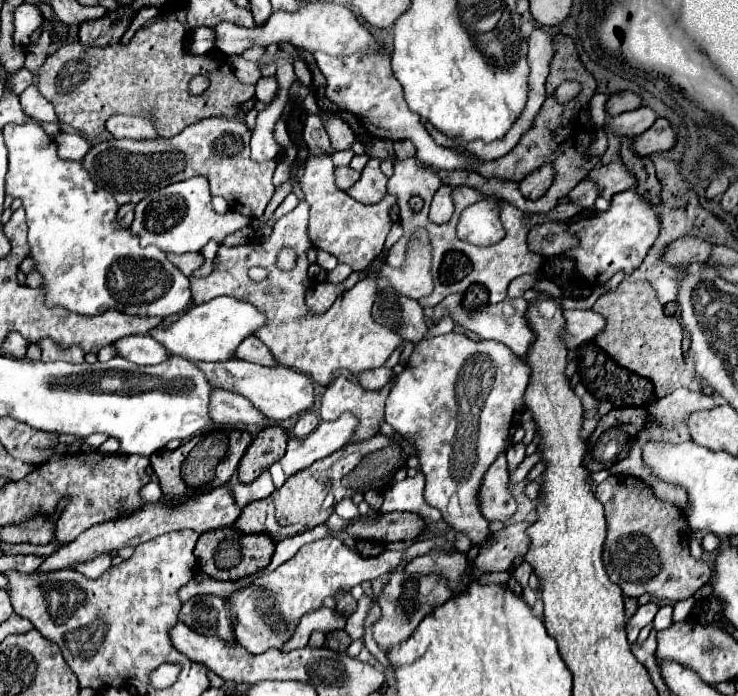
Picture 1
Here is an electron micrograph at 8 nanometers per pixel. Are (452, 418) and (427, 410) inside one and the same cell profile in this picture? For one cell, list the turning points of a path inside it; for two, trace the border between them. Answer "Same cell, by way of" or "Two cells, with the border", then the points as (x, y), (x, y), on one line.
Same cell, by way of (441, 410)

